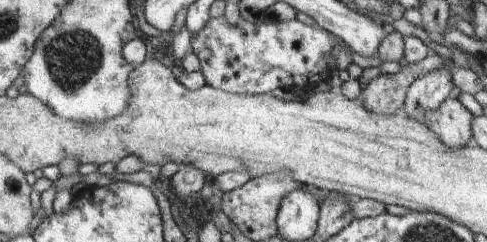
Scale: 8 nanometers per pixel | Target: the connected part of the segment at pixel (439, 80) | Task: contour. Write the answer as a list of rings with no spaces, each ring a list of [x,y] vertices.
[[[449,67],[436,69],[412,82],[403,108],[406,115],[416,121],[426,121],[426,113],[438,109],[450,97],[456,83]]]

